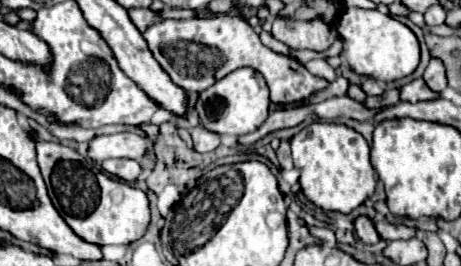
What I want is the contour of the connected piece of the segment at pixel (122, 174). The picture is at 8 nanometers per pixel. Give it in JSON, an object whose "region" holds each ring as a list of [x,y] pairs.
{"region":[[[116,158],[116,160],[104,160],[102,170],[106,170],[112,176],[118,176],[126,182],[134,182],[140,174],[140,164],[136,160],[126,160],[126,158]]]}

